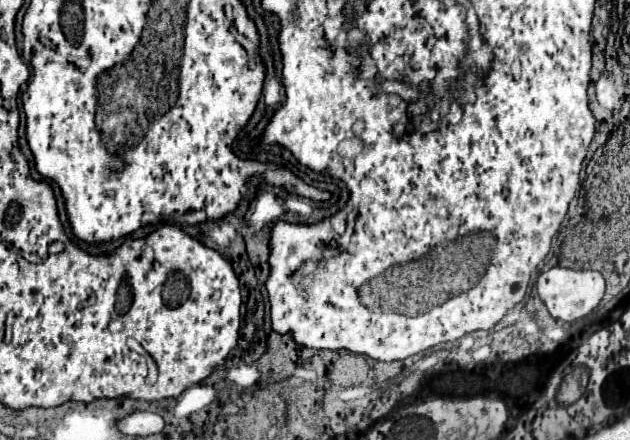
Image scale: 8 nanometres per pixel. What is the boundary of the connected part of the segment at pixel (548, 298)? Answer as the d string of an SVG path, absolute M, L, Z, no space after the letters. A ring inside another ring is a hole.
M552 267L544 273L540 273L538 281L536 281L536 289L538 289L538 297L544 301L544 305L548 307L548 313L554 319L560 321L576 321L586 317L604 297L604 277L598 271L578 271L578 269L566 269L566 267Z

